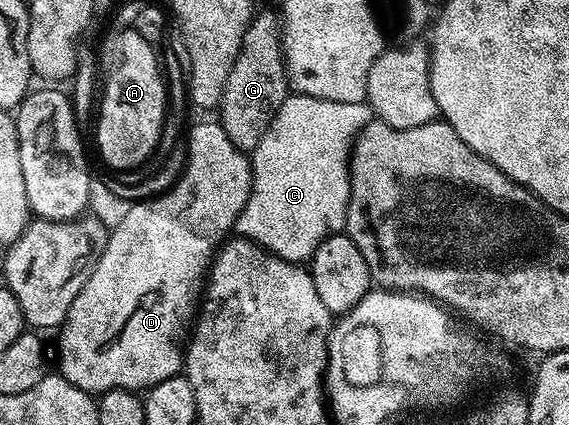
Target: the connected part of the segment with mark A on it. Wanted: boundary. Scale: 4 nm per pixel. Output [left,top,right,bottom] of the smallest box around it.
[96,29,168,172]

